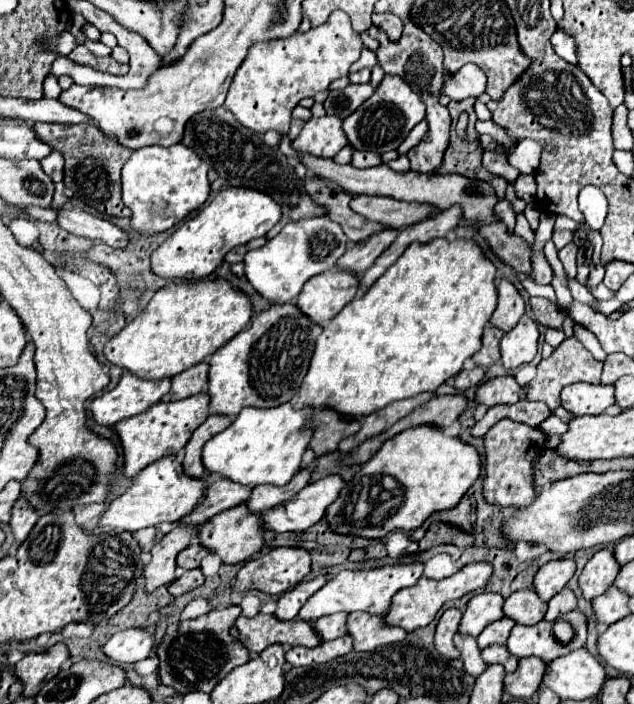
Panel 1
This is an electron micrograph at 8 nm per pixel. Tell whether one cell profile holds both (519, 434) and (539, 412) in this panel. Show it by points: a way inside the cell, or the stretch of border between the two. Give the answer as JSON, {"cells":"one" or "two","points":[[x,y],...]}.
{"cells":"two","points":[[481,440],[487,434],[487,431],[494,427],[501,419],[507,418],[515,423],[524,423],[529,427],[539,428]]}

